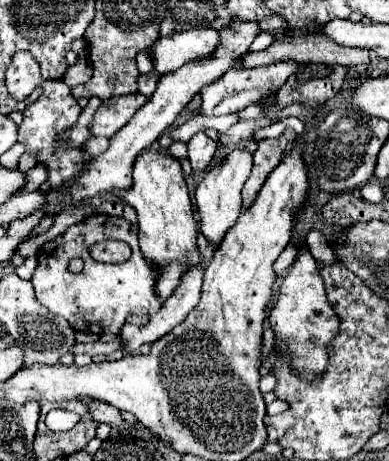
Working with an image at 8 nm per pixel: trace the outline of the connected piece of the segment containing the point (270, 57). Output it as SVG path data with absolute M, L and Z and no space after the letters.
M314 35L314 37L294 39L292 43L278 39L264 51L246 53L242 57L242 67L252 69L260 65L270 65L272 61L286 61L286 59L296 63L338 63L348 67L370 63L368 49L336 45L326 37Z

